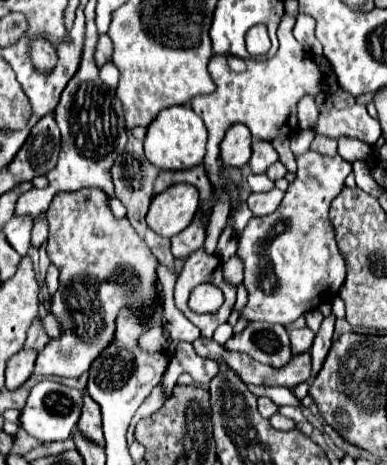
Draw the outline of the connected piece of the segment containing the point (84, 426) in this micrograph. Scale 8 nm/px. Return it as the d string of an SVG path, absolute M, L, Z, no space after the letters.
M84 395L84 407L82 407L82 417L78 421L78 429L88 441L92 441L100 447L104 445L102 423L100 423L100 407L88 395Z

